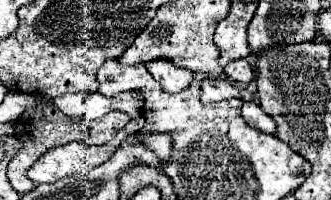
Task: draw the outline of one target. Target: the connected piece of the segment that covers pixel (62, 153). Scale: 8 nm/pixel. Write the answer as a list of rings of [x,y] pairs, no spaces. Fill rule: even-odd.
[[[126,130],[118,132],[116,144],[104,144],[104,146],[90,146],[86,142],[72,142],[64,146],[50,148],[34,166],[28,170],[28,178],[32,182],[56,182],[58,178],[78,174],[84,170],[92,170],[98,164],[106,162],[118,148],[120,140],[126,136]]]

